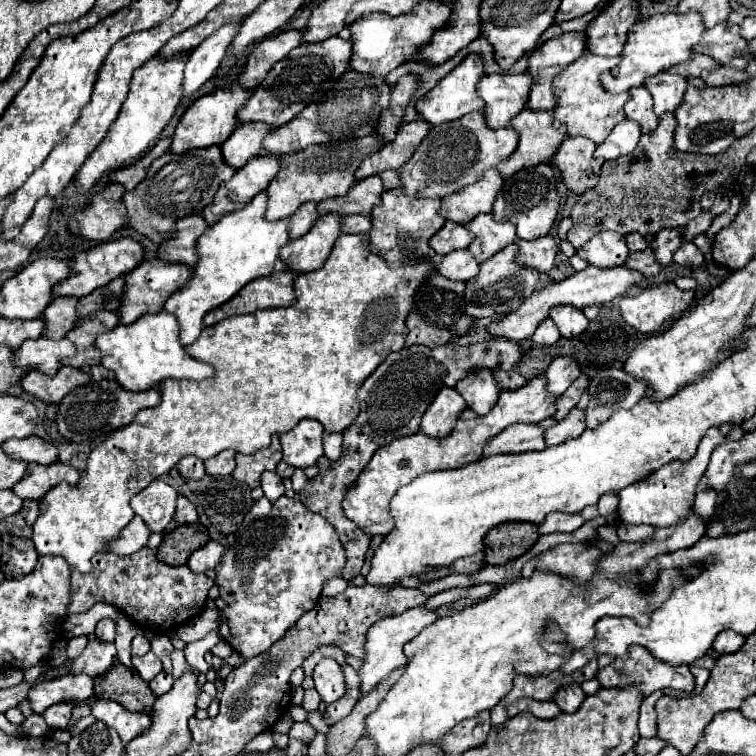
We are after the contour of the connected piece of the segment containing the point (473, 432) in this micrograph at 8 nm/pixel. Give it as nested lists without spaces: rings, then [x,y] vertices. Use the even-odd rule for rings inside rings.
[[[539,375],[515,391],[501,391],[495,407],[483,417],[475,415],[471,409],[461,411],[457,417],[457,425],[447,439],[433,439],[423,433],[415,433],[381,447],[379,451],[375,451],[369,465],[359,473],[359,479],[355,479],[355,483],[347,489],[347,495],[341,503],[345,517],[351,519],[367,535],[387,535],[393,527],[393,521],[389,517],[389,501],[401,485],[411,483],[417,475],[427,471],[459,469],[473,461],[479,461],[483,445],[491,437],[513,423],[539,423],[547,417],[553,417],[555,401],[555,395],[547,395],[547,383],[543,375]]]

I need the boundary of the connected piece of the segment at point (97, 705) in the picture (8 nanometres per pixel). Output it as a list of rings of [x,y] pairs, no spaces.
[[[97,699],[93,703],[93,715],[99,721],[103,721],[107,727],[115,729],[123,743],[129,743],[151,725],[149,715],[127,711],[123,705],[115,701],[107,701],[107,699]]]

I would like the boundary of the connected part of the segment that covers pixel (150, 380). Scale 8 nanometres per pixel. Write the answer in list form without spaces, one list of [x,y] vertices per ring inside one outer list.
[[[167,311],[143,315],[143,319],[137,319],[131,325],[117,325],[109,333],[99,335],[99,339],[95,339],[95,347],[101,351],[101,365],[115,373],[125,391],[149,391],[167,377],[203,381],[215,375],[211,365],[185,353],[179,343],[177,319]]]

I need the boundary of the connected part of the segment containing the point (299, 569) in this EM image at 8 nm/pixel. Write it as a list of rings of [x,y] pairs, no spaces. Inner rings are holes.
[[[281,497],[275,503],[269,499],[259,499],[245,515],[241,527],[235,533],[235,543],[225,549],[223,563],[215,569],[215,583],[225,599],[227,607],[221,611],[219,635],[227,641],[243,659],[251,659],[267,651],[275,641],[279,641],[285,631],[307,611],[311,611],[321,597],[323,583],[331,577],[339,577],[345,565],[345,551],[339,543],[335,529],[321,517],[311,513],[299,499]]]

